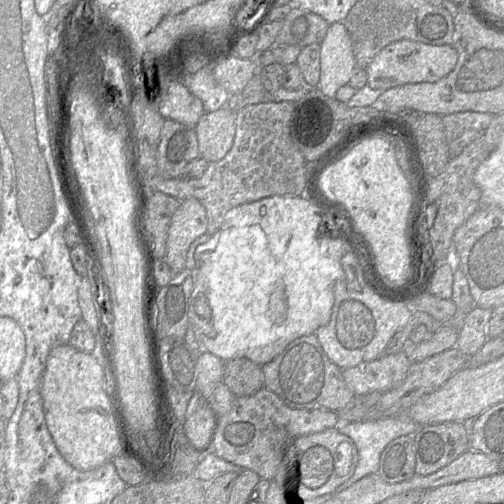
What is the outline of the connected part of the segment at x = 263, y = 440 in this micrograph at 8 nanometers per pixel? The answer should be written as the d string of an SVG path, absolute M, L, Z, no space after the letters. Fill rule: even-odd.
M263 386L251 396L236 397L231 410L226 415L219 417L214 440L207 453L214 453L227 462L254 471L261 479L272 481L278 465L278 458L287 444L298 437L336 427L338 423L338 412L325 408L292 409L284 404L277 395Z

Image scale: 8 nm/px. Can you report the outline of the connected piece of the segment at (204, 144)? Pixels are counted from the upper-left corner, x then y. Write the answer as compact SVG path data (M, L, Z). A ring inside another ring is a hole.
M227 106L204 113L195 127L199 157L208 163L222 160L233 145L235 121L236 113Z

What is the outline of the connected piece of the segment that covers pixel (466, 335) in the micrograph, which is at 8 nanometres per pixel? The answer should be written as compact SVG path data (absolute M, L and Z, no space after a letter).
M474 306L460 328L456 348L467 356L474 355L488 340L487 323L492 309Z

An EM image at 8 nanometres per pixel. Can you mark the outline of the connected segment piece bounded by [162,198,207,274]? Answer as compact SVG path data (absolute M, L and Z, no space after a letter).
M195 198L181 201L172 217L167 235L166 255L162 259L174 274L186 268L186 255L194 240L207 233L207 214Z

